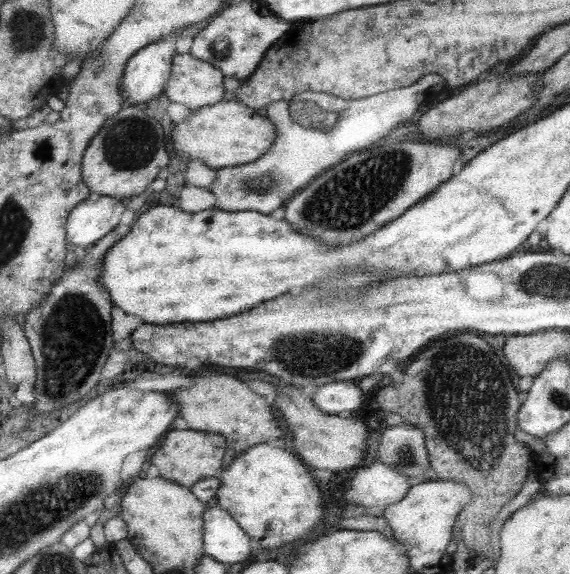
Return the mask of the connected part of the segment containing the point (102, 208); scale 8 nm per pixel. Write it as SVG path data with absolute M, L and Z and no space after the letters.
M110 196L80 202L68 218L68 242L78 253L87 251L110 233L123 213L123 202Z

